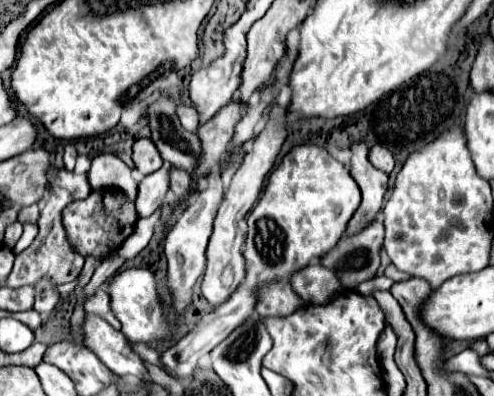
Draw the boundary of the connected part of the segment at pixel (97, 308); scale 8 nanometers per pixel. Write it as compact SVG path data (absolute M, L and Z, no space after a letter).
M98 289L84 304L85 315L99 315L114 329L121 329L121 323L114 316L110 306L110 296L105 291Z

